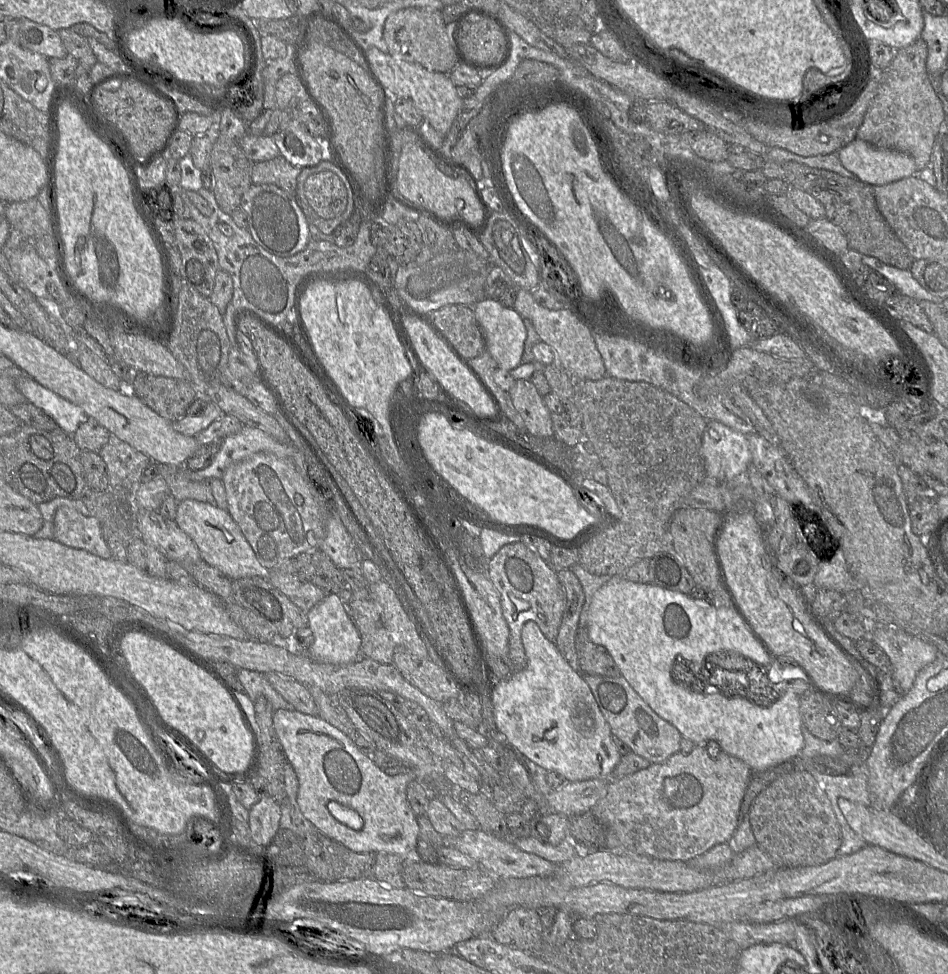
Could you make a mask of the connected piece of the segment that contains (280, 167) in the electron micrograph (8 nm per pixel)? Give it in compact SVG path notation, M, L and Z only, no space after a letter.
M281 155L263 162L253 163L252 184L273 184L287 194L295 195L296 179L300 168L289 163Z

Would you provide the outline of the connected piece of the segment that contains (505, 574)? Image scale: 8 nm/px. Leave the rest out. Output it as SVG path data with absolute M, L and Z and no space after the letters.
M522 541L502 546L489 561L488 575L499 592L502 614L509 627L506 664L515 674L528 664L521 640L524 623L528 620L535 621L545 637L555 642L566 606L566 594L549 561L545 561Z

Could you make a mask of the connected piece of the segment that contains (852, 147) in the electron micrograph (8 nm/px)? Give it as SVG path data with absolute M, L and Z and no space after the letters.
M855 138L837 151L845 169L873 186L885 185L917 173L911 155L897 150L884 149Z

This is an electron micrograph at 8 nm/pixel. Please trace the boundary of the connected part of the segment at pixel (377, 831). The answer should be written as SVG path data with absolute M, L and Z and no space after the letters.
M279 709L274 712L273 725L285 757L298 779L300 812L318 831L357 853L387 852L402 858L415 856L419 826L407 800L407 786L415 780L413 770L399 775L386 774L345 733L319 715Z

